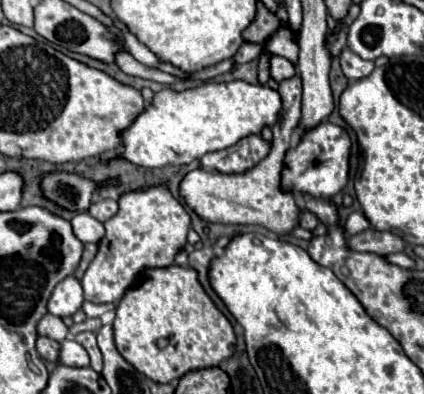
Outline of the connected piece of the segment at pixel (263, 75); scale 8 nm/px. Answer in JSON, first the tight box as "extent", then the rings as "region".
{"extent":[258,53,270,85],"region":[[[264,53],[264,55],[260,57],[260,65],[258,65],[258,83],[260,83],[260,85],[266,85],[268,79],[270,79],[268,59],[270,59],[270,53]]]}

